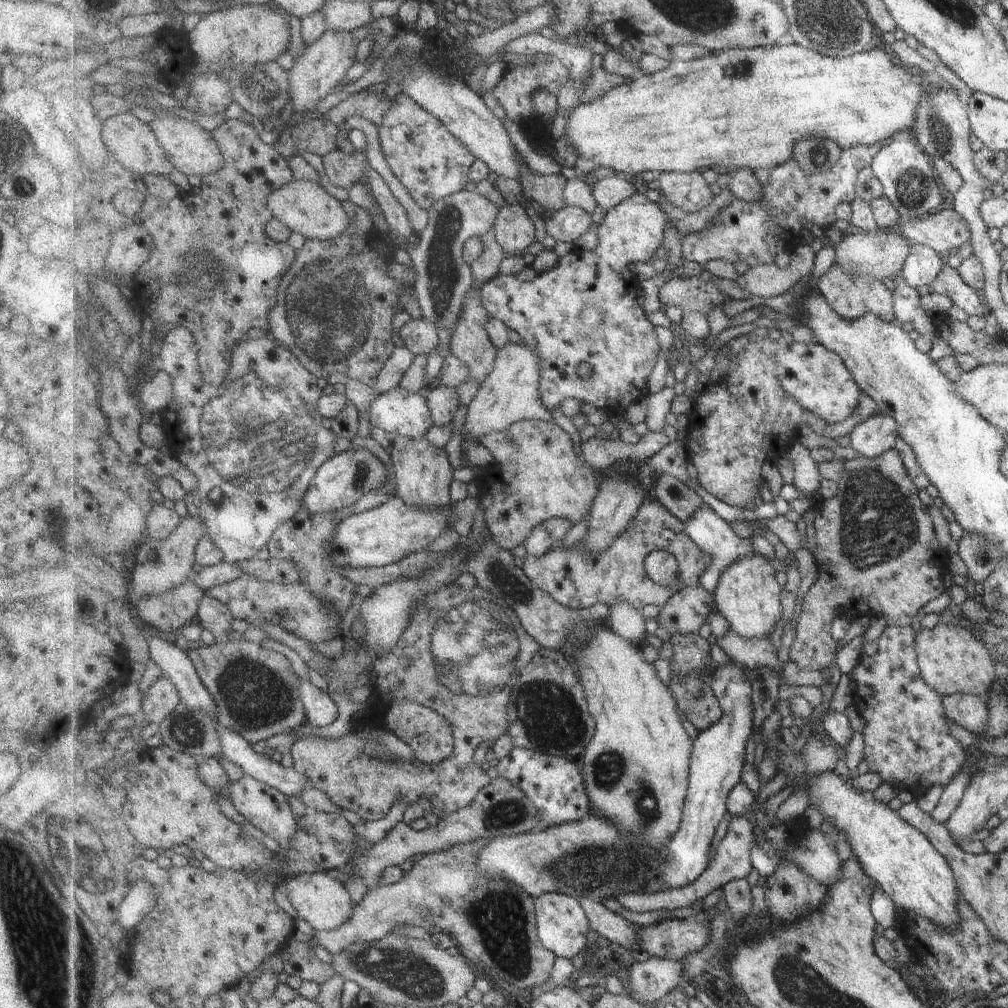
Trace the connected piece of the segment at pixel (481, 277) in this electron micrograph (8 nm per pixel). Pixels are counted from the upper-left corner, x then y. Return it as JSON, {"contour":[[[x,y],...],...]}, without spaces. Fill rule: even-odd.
{"contour":[[[495,228],[479,236],[485,244],[485,253],[473,264],[477,278],[476,287],[484,286],[488,281],[501,274],[501,266],[508,256],[507,250],[497,239]]]}

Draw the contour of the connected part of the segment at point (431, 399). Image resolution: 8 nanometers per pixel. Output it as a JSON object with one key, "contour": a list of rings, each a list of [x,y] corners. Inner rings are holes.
{"contour":[[[440,384],[435,389],[425,392],[431,411],[435,417],[435,424],[440,426],[452,425],[456,412],[460,408],[460,395],[456,387]]]}

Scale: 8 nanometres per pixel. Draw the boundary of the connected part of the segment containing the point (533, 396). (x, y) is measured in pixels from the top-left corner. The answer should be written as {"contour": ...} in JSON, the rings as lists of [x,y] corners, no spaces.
{"contour":[[[510,343],[499,349],[494,372],[483,382],[478,396],[471,402],[465,428],[462,431],[464,446],[469,437],[484,438],[487,434],[507,431],[513,424],[526,419],[542,419],[556,424],[541,395],[543,382],[539,356],[526,343]]]}

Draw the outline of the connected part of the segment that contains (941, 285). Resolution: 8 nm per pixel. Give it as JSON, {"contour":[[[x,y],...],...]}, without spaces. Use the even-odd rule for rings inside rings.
{"contour":[[[948,263],[942,265],[939,275],[928,286],[932,293],[948,296],[956,307],[966,311],[969,316],[985,316],[986,318],[978,293],[972,290],[962,280],[957,269],[950,267]]]}

